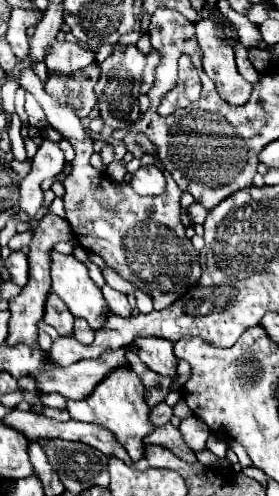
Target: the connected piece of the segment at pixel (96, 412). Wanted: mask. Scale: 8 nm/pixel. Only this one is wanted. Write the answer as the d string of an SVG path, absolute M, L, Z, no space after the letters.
M118 369L116 373L112 373L112 377L106 377L90 397L86 397L84 401L68 401L66 409L74 421L96 423L112 431L116 441L126 449L134 463L144 457L144 437L156 429L148 419L150 407L144 401L144 385L130 369Z

